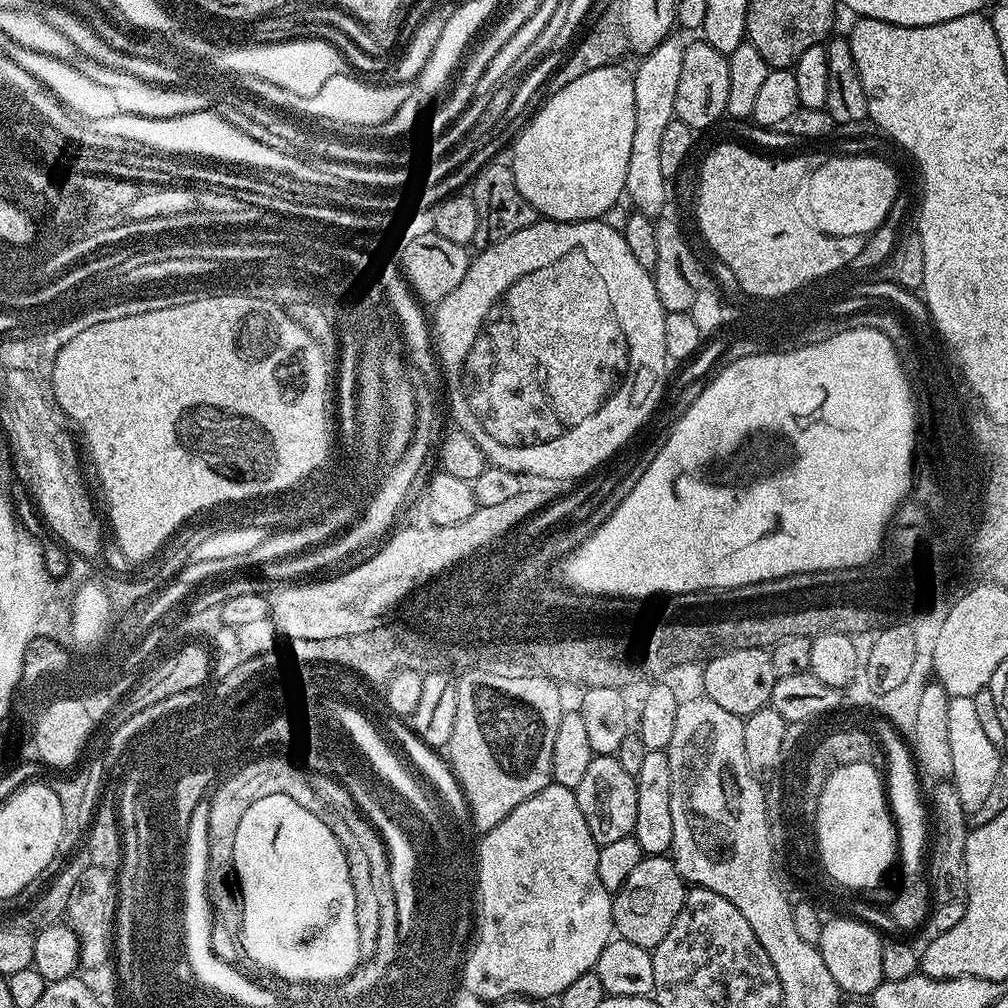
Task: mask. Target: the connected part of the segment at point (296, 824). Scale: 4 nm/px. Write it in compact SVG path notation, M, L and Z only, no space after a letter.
M273 794L270 798L258 798L258 802L254 802L254 806L250 806L250 810L246 810L246 814L242 814L242 822L238 822L238 834L234 834L234 866L236 867L236 879L240 885L240 898L242 901L242 911L244 913L244 927L242 929L242 952L246 957L249 956L254 963L260 968L265 968L272 976L277 976L280 980L289 980L289 985L295 986L297 984L307 984L307 985L319 985L319 986L331 986L335 980L342 980L338 982L344 982L344 979L351 974L352 971L355 973L357 969L361 967L362 955L360 948L360 936L359 936L359 924L358 918L356 917L355 908L355 894L354 886L351 885L350 874L347 870L347 860L346 854L343 853L342 846L339 844L339 839L330 832L329 827L321 821L321 819L316 818L314 814L310 814L308 810L303 806L298 806L297 802L294 802L291 798L286 798L285 794Z

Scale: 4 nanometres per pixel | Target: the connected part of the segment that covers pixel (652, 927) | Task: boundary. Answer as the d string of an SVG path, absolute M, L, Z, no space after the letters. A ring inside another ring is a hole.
M667 855L644 856L634 866L630 878L615 893L612 902L612 926L615 935L626 942L634 942L634 946L642 946L649 950L658 946L662 938L666 938L666 930L674 926L674 918L684 905L688 896L686 882L681 878L676 864Z

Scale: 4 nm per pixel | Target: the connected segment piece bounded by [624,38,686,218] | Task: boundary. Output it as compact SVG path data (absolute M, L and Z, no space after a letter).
M669 38L662 41L656 49L647 53L644 60L634 68L634 143L630 145L630 162L626 166L624 191L627 199L632 199L632 208L644 216L659 217L662 204L669 201L669 181L662 174L662 165L658 142L666 126L676 114L674 98L678 94L678 78L682 78L682 58L685 41Z

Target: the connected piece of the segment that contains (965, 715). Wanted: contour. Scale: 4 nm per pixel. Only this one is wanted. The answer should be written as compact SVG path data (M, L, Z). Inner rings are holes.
M953 696L948 701L946 710L948 724L950 725L950 755L954 757L954 774L951 783L956 784L955 796L960 799L965 813L971 813L980 806L994 785L998 775L1001 749L982 730L978 723L978 714L974 710L974 702L971 696Z

